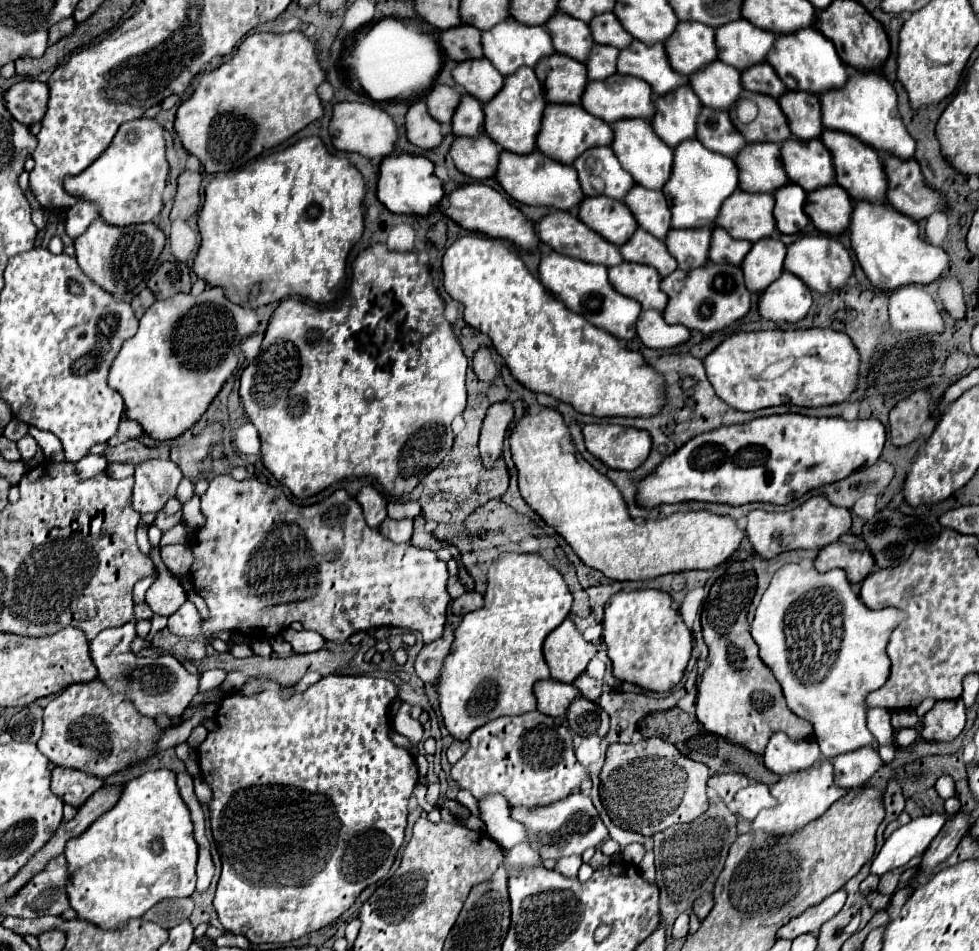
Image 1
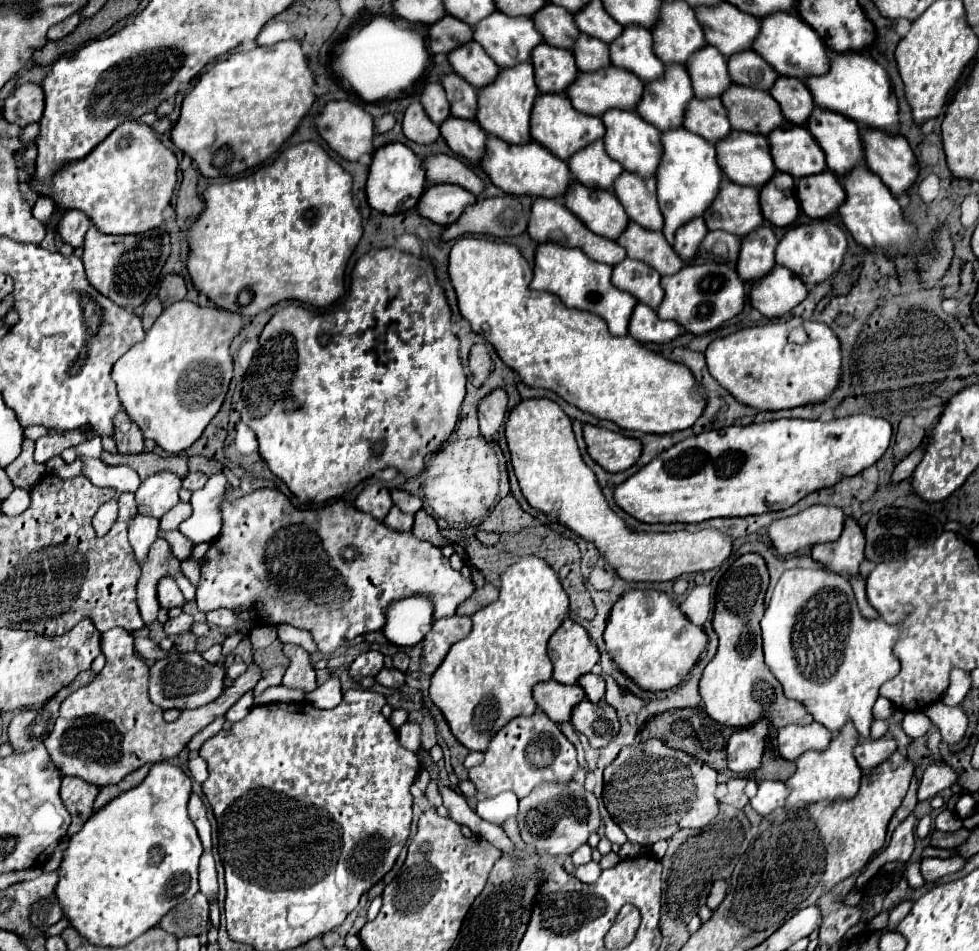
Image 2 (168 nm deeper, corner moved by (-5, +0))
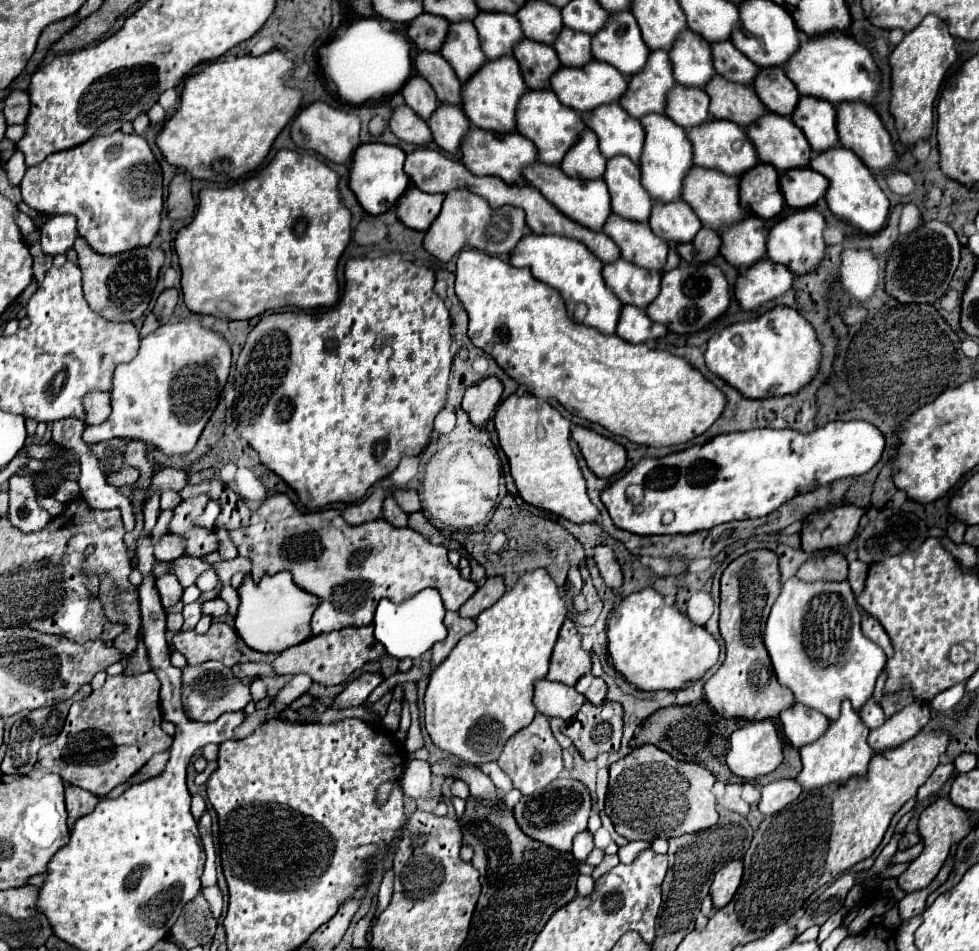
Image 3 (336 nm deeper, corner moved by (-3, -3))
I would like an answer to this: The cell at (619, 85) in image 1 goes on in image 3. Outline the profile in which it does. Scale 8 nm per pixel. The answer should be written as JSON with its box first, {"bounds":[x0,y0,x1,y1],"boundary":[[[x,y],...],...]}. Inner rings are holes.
{"bounds":[551,60,627,112],"boundary":[[[593,60],[593,64],[585,64],[585,68],[577,68],[577,70],[563,66],[561,72],[557,72],[557,76],[553,76],[551,90],[557,94],[557,98],[565,106],[577,108],[577,112],[591,112],[603,104],[619,102],[627,90],[627,80],[625,80],[625,76],[621,76],[621,72],[617,72],[617,68],[613,68],[605,62]]]}

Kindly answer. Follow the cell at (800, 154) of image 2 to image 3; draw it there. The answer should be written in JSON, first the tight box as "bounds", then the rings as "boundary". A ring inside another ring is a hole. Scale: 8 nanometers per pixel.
{"bounds":[747,114,811,172],"boundary":[[[771,114],[765,116],[765,120],[757,120],[753,128],[747,128],[747,136],[753,140],[757,148],[757,156],[763,164],[775,166],[779,172],[791,170],[791,168],[807,168],[811,162],[811,146],[805,140],[805,134],[793,124],[793,120],[785,116]]]}

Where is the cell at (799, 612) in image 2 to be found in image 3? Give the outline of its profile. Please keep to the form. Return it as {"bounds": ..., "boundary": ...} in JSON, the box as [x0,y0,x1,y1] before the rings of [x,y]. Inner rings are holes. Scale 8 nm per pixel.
{"bounds":[765,576,885,722],"boundary":[[[795,576],[783,584],[767,620],[765,648],[771,656],[779,684],[793,692],[795,702],[821,712],[831,722],[837,720],[843,700],[851,700],[853,710],[859,712],[863,704],[873,696],[875,682],[885,668],[885,652],[863,636],[859,622],[861,614],[847,582],[801,582]]]}

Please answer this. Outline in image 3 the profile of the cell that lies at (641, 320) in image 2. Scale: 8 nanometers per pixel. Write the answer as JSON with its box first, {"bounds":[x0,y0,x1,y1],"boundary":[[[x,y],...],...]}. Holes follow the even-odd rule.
{"bounds":[617,306,667,342],"boundary":[[[625,306],[621,310],[621,324],[617,326],[617,336],[621,336],[627,342],[647,342],[655,340],[667,334],[667,328],[663,324],[653,324],[645,310]]]}

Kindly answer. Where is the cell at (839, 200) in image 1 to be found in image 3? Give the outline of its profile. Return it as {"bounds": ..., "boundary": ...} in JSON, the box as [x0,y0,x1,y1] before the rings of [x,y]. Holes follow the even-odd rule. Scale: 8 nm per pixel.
{"bounds":[781,170,829,210],"boundary":[[[815,170],[805,172],[783,172],[781,190],[785,202],[795,210],[805,210],[817,204],[829,190],[829,180]]]}

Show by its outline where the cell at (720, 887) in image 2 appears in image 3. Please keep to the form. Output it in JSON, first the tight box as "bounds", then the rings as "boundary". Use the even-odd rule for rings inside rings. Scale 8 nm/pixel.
{"bounds":[711,860,743,910],"boundary":[[[733,860],[729,862],[725,868],[721,868],[711,884],[711,900],[713,900],[713,908],[719,910],[721,906],[725,906],[733,894],[737,892],[739,884],[741,884],[741,876],[743,876],[743,862],[741,860]]]}

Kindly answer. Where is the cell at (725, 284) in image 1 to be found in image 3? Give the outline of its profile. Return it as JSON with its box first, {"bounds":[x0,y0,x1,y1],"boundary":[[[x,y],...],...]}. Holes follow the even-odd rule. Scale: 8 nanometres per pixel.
{"bounds":[647,264,731,334],"boundary":[[[689,264],[663,274],[661,292],[647,308],[647,316],[653,322],[665,324],[675,334],[695,334],[717,320],[731,304],[729,282],[719,266],[713,264]]]}

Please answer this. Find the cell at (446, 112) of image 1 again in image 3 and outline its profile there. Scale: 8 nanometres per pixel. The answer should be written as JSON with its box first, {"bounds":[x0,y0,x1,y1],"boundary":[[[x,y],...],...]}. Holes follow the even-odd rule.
{"bounds":[401,76,439,120],"boundary":[[[423,76],[409,78],[405,88],[401,90],[401,94],[405,96],[405,104],[409,108],[413,108],[423,120],[429,120],[431,114],[439,106],[439,100],[437,100],[433,88],[429,86],[429,82],[425,82]]]}

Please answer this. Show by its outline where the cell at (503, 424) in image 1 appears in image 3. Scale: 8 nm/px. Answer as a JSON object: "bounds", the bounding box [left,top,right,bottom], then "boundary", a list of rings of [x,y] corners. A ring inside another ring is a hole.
{"bounds":[463,378,503,428],"boundary":[[[485,378],[481,384],[467,388],[463,396],[463,410],[469,414],[471,424],[483,428],[495,414],[503,394],[503,384],[497,378]]]}

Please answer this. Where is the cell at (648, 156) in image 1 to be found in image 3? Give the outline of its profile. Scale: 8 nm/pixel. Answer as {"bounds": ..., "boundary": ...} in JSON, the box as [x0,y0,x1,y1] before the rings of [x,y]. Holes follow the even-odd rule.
{"bounds":[585,104,645,164],"boundary":[[[605,104],[605,108],[585,114],[585,120],[589,120],[589,128],[597,134],[599,150],[605,158],[627,156],[639,164],[645,130],[641,122],[631,118],[621,104]]]}

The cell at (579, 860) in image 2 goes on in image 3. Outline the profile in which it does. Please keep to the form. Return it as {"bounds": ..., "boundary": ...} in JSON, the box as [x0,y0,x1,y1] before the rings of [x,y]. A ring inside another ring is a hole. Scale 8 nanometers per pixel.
{"bounds":[573,832,593,862],"boundary":[[[581,832],[573,840],[573,856],[577,862],[585,862],[589,852],[593,850],[593,836],[589,832]]]}

